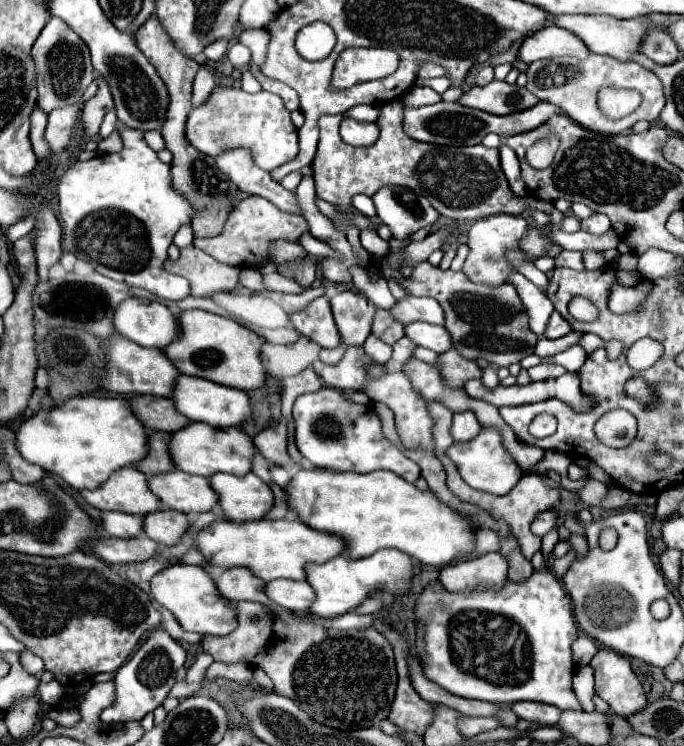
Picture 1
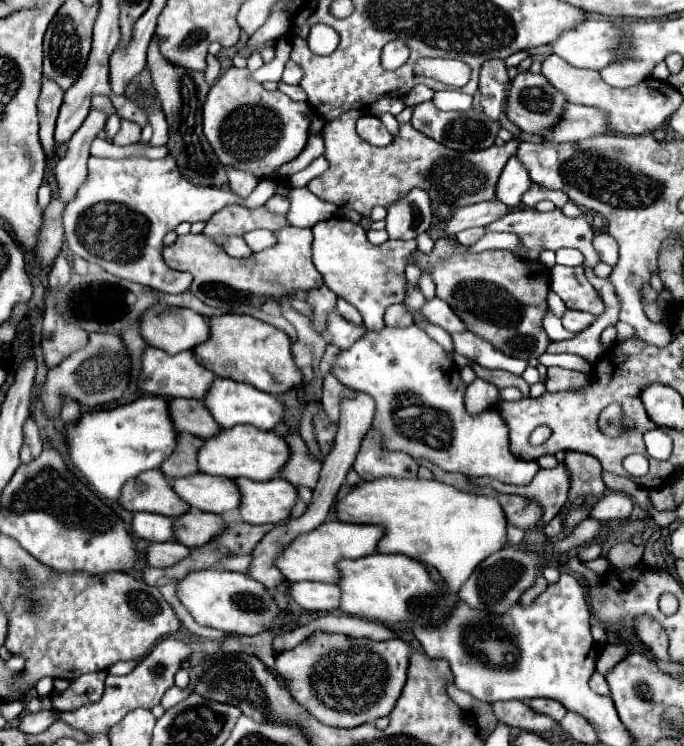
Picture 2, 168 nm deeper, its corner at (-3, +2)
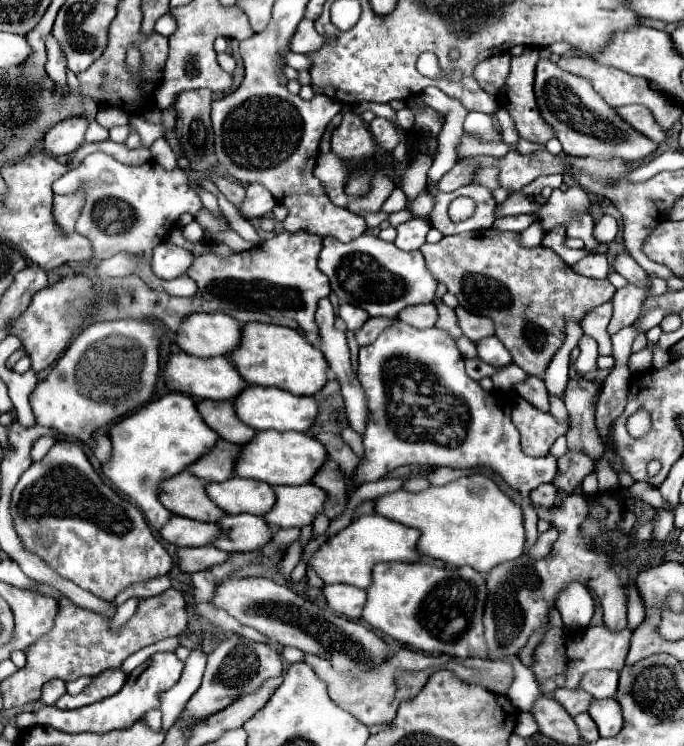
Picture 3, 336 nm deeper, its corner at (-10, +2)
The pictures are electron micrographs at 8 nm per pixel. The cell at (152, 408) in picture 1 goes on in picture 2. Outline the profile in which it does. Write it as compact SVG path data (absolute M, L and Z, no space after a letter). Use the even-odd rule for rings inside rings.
M169 399L169 417L175 429L207 439L219 433L219 425L199 399Z

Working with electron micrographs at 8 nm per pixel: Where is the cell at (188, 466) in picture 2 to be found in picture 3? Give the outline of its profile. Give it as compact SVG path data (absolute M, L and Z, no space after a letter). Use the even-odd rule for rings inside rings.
M220 441L208 455L198 459L194 465L188 467L188 471L206 483L220 483L230 477L234 477L234 463L238 459L240 447L234 443Z

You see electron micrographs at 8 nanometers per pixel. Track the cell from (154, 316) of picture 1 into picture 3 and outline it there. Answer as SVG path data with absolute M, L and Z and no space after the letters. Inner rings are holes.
M194 313L178 331L178 345L196 357L230 355L242 341L242 323L226 313Z

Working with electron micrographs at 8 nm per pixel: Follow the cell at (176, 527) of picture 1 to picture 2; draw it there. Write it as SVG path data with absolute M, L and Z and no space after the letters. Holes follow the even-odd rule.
M187 511L183 517L175 517L173 531L175 541L187 547L199 547L211 541L223 529L221 515L203 513L203 511Z

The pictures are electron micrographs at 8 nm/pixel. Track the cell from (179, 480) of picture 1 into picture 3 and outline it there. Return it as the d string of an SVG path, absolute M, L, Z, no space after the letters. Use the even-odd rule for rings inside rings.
M232 477L222 483L210 483L206 489L210 499L228 513L252 513L262 517L276 503L274 489L258 479Z

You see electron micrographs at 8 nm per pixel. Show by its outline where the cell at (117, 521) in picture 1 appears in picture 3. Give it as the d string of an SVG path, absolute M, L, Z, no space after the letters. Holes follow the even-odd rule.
M174 515L164 525L160 535L168 543L174 543L178 547L198 547L194 543L214 543L214 539L218 539L218 535L222 533L220 529L222 527L218 523L202 523L202 521Z

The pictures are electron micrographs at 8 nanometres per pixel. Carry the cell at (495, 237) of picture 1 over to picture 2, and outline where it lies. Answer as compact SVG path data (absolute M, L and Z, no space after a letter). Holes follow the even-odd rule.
M517 209L517 211L509 211L503 219L497 219L495 223L487 225L485 231L509 231L515 233L521 241L521 247L517 251L513 251L513 255L517 259L527 259L527 261L539 261L539 253L549 249L549 251L559 251L563 247L573 247L579 249L584 255L584 268L595 267L595 263L599 261L599 255L595 253L591 239L593 239L593 227L585 217L577 217L577 219L569 219L561 213L561 209L553 209L547 213L539 213L537 209Z

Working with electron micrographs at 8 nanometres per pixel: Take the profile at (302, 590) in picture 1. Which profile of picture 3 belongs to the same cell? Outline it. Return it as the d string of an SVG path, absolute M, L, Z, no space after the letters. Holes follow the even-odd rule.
M326 585L324 595L328 601L328 607L344 615L348 619L360 621L362 619L362 607L366 605L366 591L352 587L352 585Z

